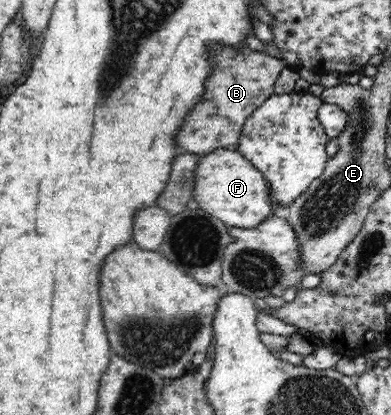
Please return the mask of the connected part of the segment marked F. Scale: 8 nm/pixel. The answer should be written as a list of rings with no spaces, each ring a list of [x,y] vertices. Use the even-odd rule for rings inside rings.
[[[216,149],[200,159],[195,170],[193,198],[199,208],[229,227],[253,229],[276,214],[281,204],[273,200],[271,186],[264,175],[238,150]]]

